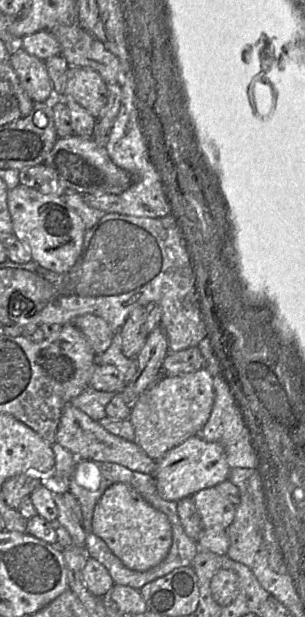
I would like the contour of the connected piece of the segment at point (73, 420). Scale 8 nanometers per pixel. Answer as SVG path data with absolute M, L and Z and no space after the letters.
M68 404L62 411L56 430L55 442L72 453L78 460L111 462L127 467L132 471L153 475L156 461L151 459L134 441L127 441L111 434L80 409Z

